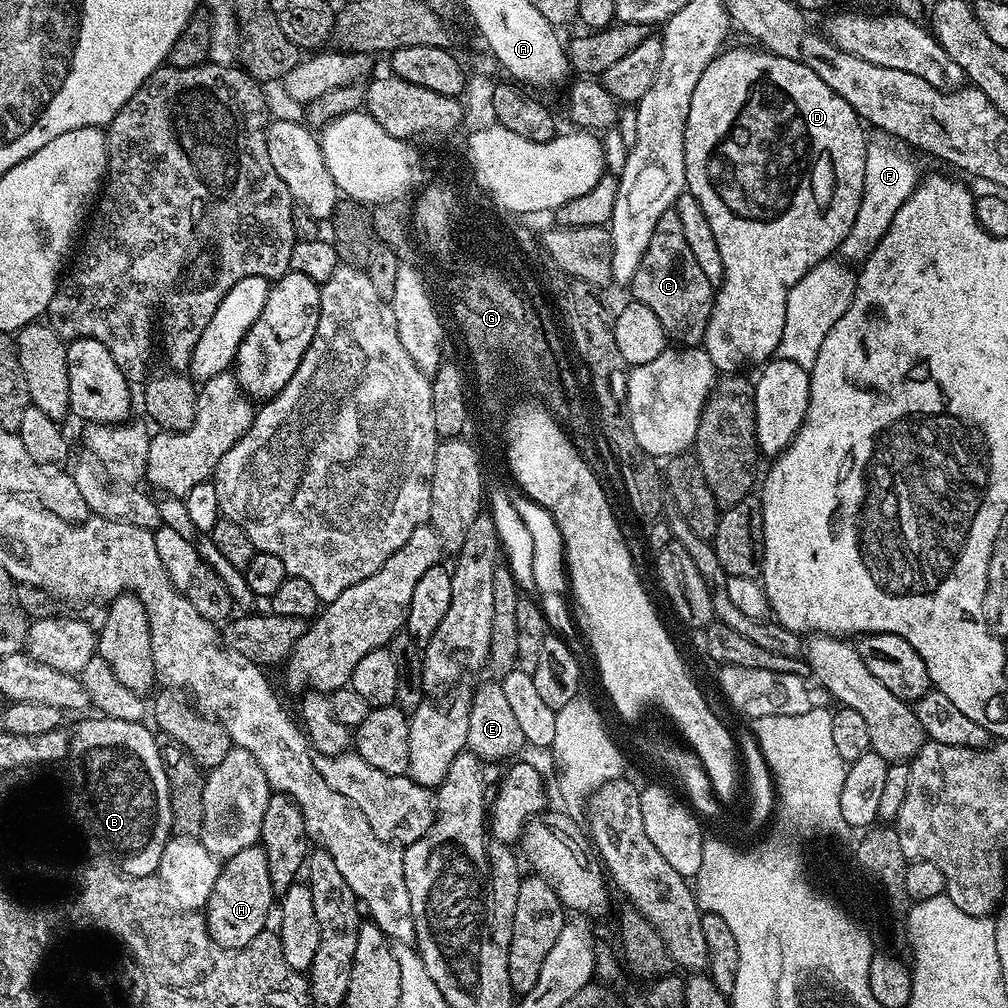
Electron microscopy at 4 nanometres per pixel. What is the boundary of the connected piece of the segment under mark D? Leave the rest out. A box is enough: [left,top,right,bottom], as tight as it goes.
[684,48,869,264]

